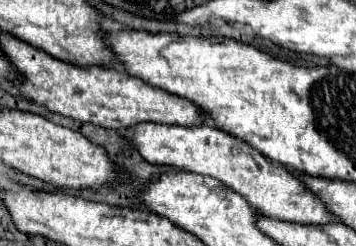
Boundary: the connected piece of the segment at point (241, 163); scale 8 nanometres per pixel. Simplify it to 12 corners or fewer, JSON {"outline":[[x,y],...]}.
{"outline":[[142,123],[148,163],[210,175],[260,215],[334,215],[288,167],[212,125]]}

